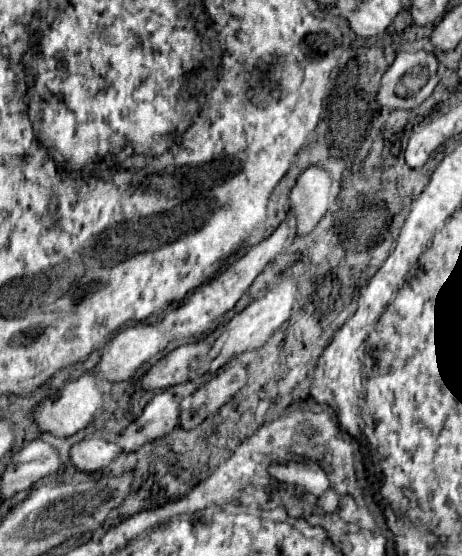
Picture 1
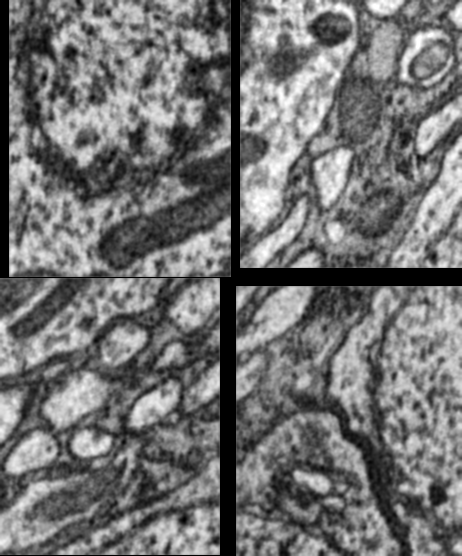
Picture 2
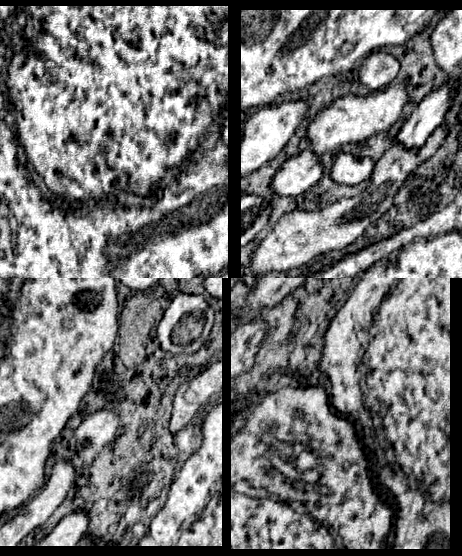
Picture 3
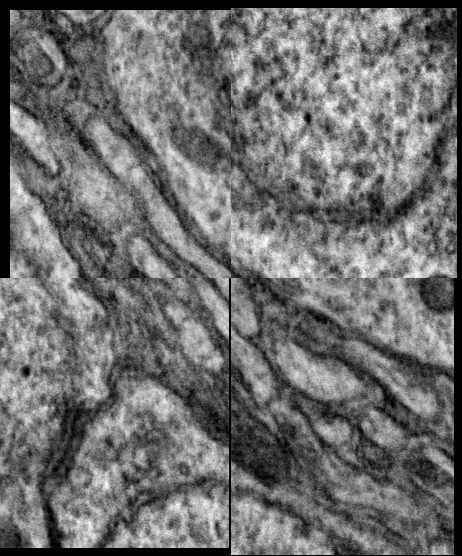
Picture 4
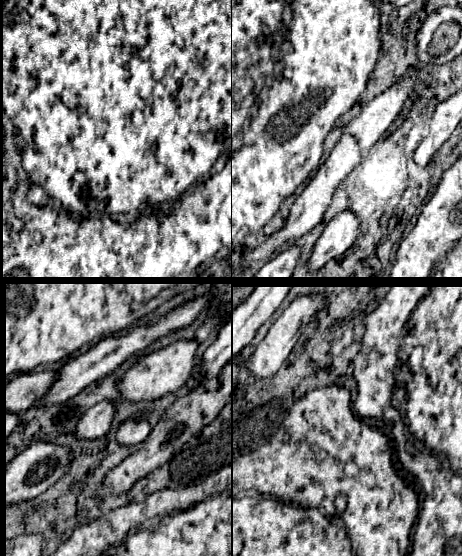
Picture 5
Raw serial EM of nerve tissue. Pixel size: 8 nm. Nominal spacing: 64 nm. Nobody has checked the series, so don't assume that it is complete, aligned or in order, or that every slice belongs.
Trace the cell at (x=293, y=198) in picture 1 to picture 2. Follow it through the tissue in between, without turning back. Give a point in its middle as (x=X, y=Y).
(x=330, y=173)

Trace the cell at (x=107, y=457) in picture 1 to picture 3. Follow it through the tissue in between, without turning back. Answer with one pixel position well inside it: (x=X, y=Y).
(x=347, y=170)

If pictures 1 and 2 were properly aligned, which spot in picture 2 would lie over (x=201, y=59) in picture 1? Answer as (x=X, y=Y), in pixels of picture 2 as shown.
(x=209, y=57)

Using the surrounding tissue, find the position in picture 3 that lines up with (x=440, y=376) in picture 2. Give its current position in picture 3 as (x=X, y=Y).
(x=423, y=361)

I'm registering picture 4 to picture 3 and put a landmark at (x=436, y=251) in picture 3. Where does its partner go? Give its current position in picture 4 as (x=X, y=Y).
(x=257, y=518)

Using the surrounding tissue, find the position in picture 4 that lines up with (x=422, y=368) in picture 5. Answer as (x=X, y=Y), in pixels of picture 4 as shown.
(x=37, y=351)

